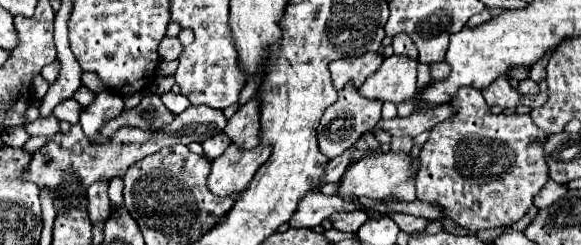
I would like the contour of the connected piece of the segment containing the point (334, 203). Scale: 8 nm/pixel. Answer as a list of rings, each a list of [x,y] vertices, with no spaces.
[[[311,191],[311,195],[305,195],[299,201],[297,211],[289,219],[289,225],[313,229],[313,227],[321,225],[323,219],[331,217],[337,211],[355,211],[355,209],[359,209],[359,203],[355,203],[355,201],[345,201],[339,195],[327,197],[319,191]]]

